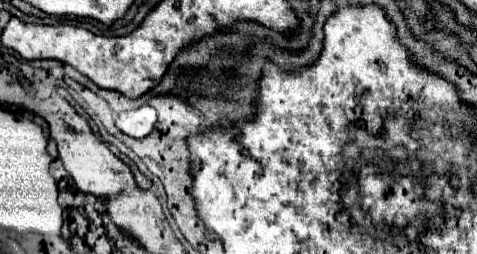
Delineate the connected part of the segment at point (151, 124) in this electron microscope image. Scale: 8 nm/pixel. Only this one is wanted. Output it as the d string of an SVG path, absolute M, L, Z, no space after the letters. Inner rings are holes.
M143 105L135 111L121 113L115 125L119 127L119 131L123 131L129 137L145 139L157 125L157 111L149 105Z

